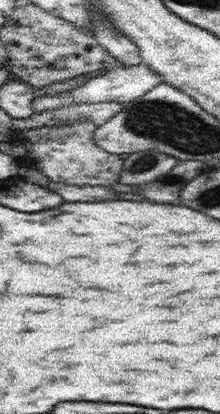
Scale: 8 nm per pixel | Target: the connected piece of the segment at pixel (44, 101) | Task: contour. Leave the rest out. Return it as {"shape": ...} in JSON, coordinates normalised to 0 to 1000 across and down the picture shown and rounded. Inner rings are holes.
{"shape":[[[645,150],[600,162],[536,155],[527,162],[491,167],[482,176],[409,188],[382,208],[350,210],[314,222],[255,227],[250,232],[173,227],[150,239],[145,258],[159,273],[182,273],[205,263],[255,263],[277,254],[314,254],[314,249],[464,249],[468,244],[514,244],[564,254],[573,246],[609,244],[659,225],[673,225],[709,203],[727,203],[732,198],[736,191],[723,176],[673,162],[668,152]]]}

